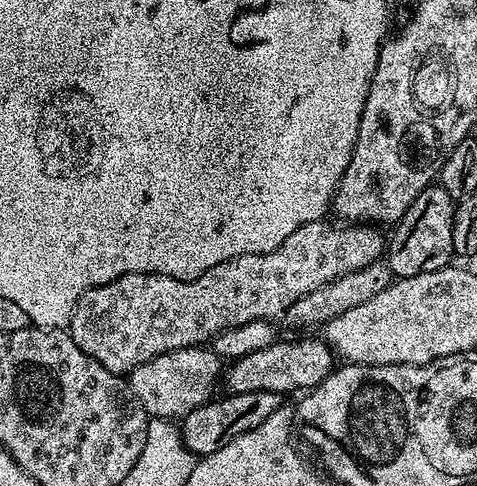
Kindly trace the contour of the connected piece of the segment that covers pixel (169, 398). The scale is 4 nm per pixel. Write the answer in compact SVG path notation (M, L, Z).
M207 346L183 347L138 365L133 371L127 372L126 382L151 418L180 421L217 394L216 383L218 387L222 379L220 366L220 356Z

